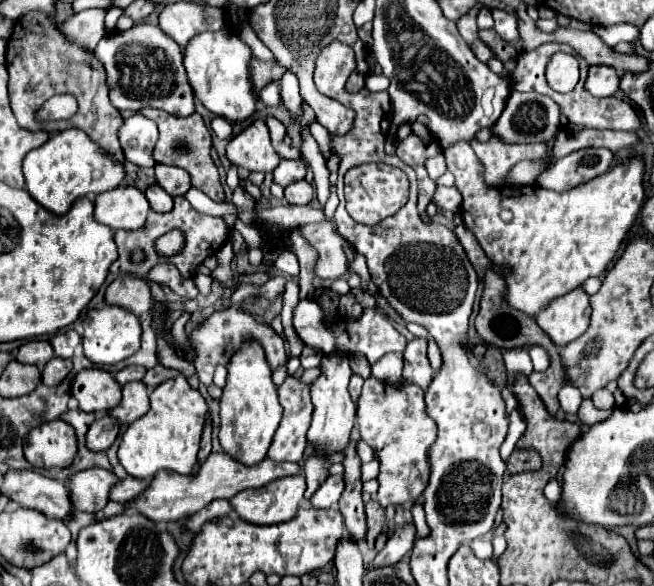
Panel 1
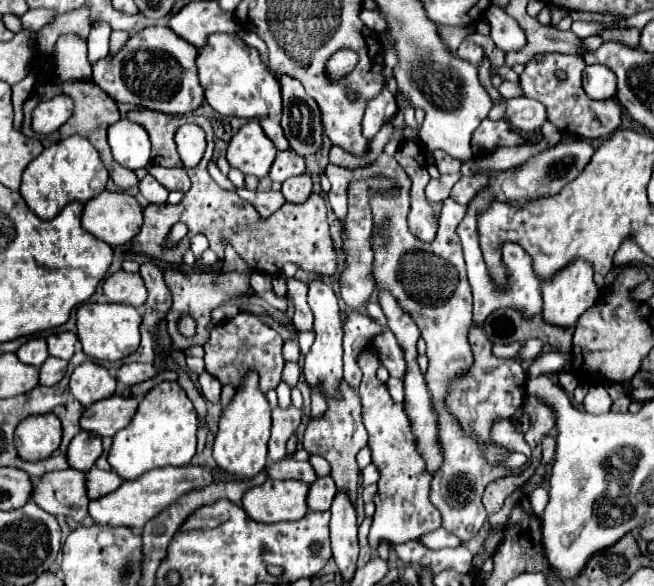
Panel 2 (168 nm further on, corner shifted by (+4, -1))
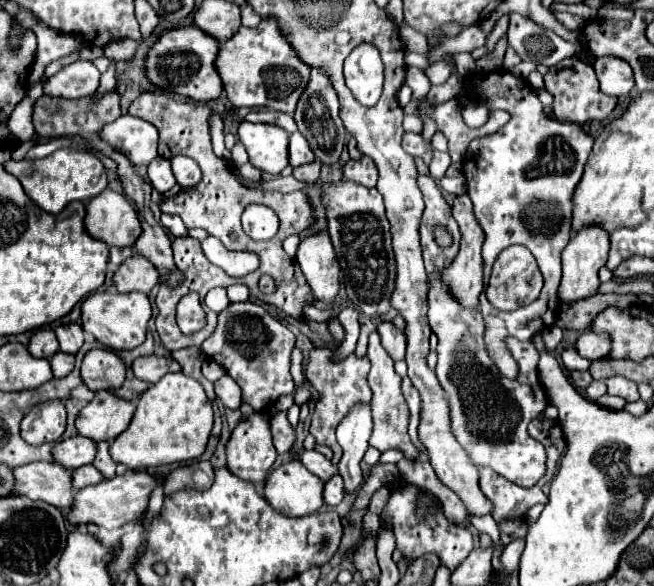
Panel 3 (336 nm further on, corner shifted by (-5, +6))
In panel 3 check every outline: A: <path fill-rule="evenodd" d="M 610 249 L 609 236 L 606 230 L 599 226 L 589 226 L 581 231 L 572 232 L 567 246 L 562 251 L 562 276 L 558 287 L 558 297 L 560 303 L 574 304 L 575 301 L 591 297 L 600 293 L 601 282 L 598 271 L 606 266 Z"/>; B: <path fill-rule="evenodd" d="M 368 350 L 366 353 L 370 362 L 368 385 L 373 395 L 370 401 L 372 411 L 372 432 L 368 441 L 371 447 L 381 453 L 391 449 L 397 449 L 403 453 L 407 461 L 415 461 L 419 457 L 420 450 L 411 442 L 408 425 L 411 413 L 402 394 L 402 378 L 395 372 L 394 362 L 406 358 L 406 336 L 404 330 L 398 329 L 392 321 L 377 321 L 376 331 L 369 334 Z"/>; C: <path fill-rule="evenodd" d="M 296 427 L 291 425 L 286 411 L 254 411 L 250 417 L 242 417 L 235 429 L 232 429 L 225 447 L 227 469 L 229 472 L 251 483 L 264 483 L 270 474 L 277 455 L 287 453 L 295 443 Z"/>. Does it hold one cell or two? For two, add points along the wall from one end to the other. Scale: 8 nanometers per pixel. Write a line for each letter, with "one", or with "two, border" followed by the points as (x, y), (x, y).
A: one
B: two, border (376, 330), (381, 346), (393, 362)
C: two, border (271, 413), (269, 418), (271, 439), (278, 453)

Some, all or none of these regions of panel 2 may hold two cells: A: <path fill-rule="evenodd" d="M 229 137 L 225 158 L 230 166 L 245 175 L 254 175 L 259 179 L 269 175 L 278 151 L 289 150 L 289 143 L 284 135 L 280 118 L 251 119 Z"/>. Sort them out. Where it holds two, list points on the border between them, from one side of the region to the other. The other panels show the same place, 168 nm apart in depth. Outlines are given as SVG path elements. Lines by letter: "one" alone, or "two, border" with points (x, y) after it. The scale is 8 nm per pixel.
A: two, border (259, 119), (259, 126), (263, 133), (279, 150)

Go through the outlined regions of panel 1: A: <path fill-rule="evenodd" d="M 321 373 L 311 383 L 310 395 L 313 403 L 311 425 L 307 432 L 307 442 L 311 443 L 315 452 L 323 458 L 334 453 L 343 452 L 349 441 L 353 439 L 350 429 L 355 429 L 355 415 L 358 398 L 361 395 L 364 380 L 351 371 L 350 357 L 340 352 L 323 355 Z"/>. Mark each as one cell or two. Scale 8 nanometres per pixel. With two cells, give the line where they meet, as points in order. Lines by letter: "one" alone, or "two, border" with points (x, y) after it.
A: two, border (353, 374), (348, 381), (348, 393), (355, 403)

